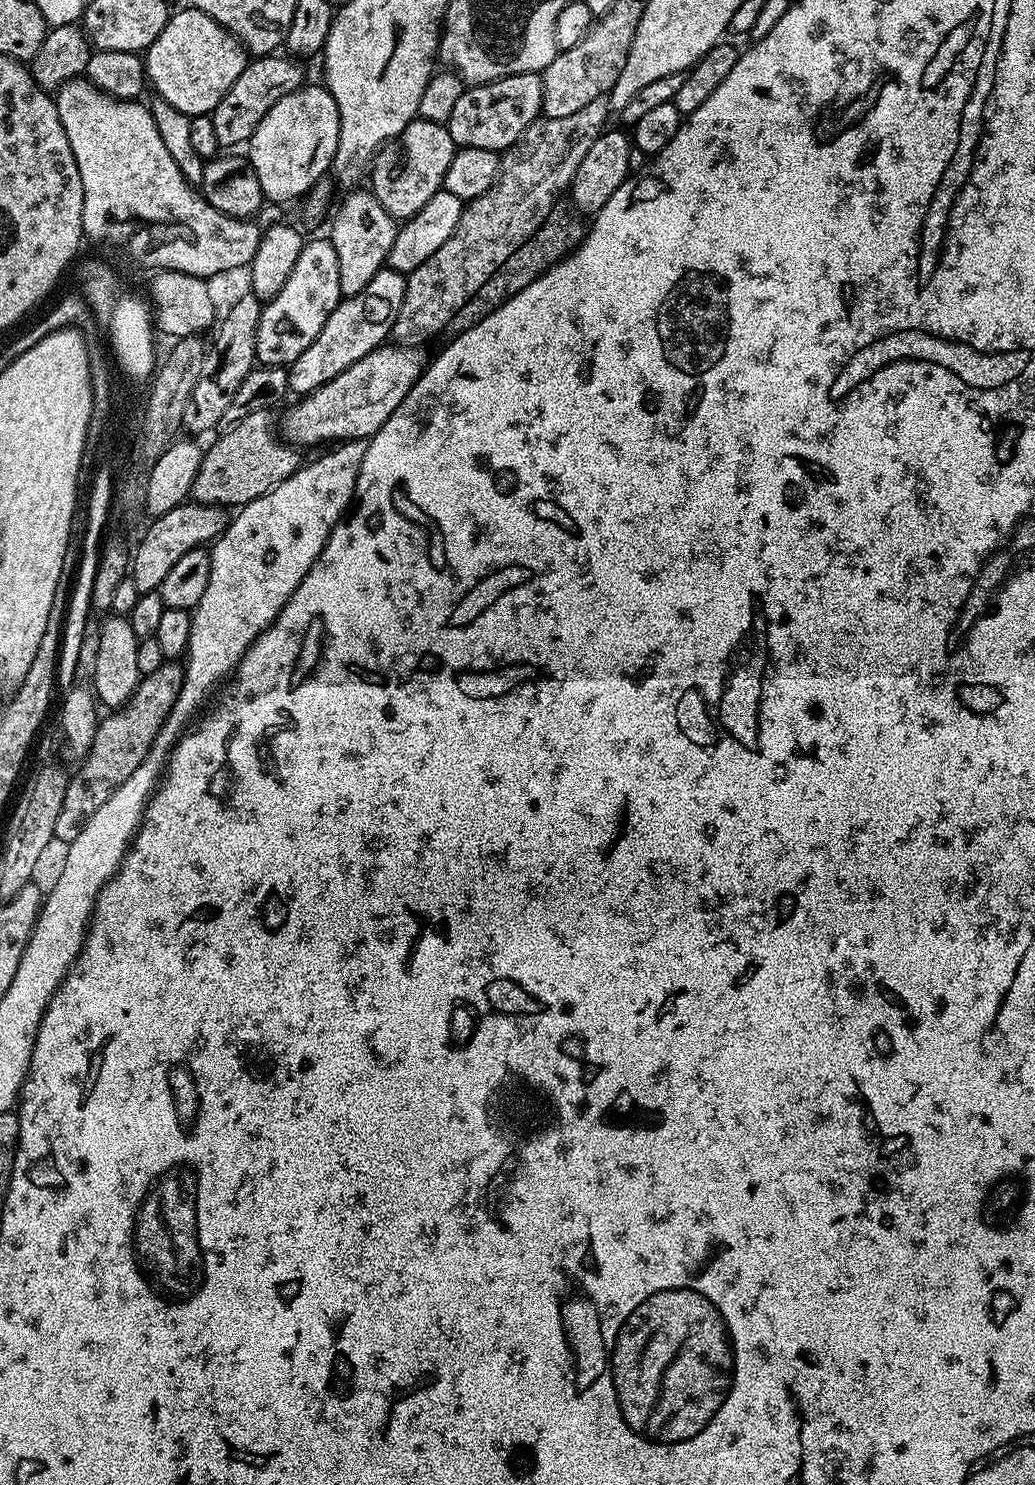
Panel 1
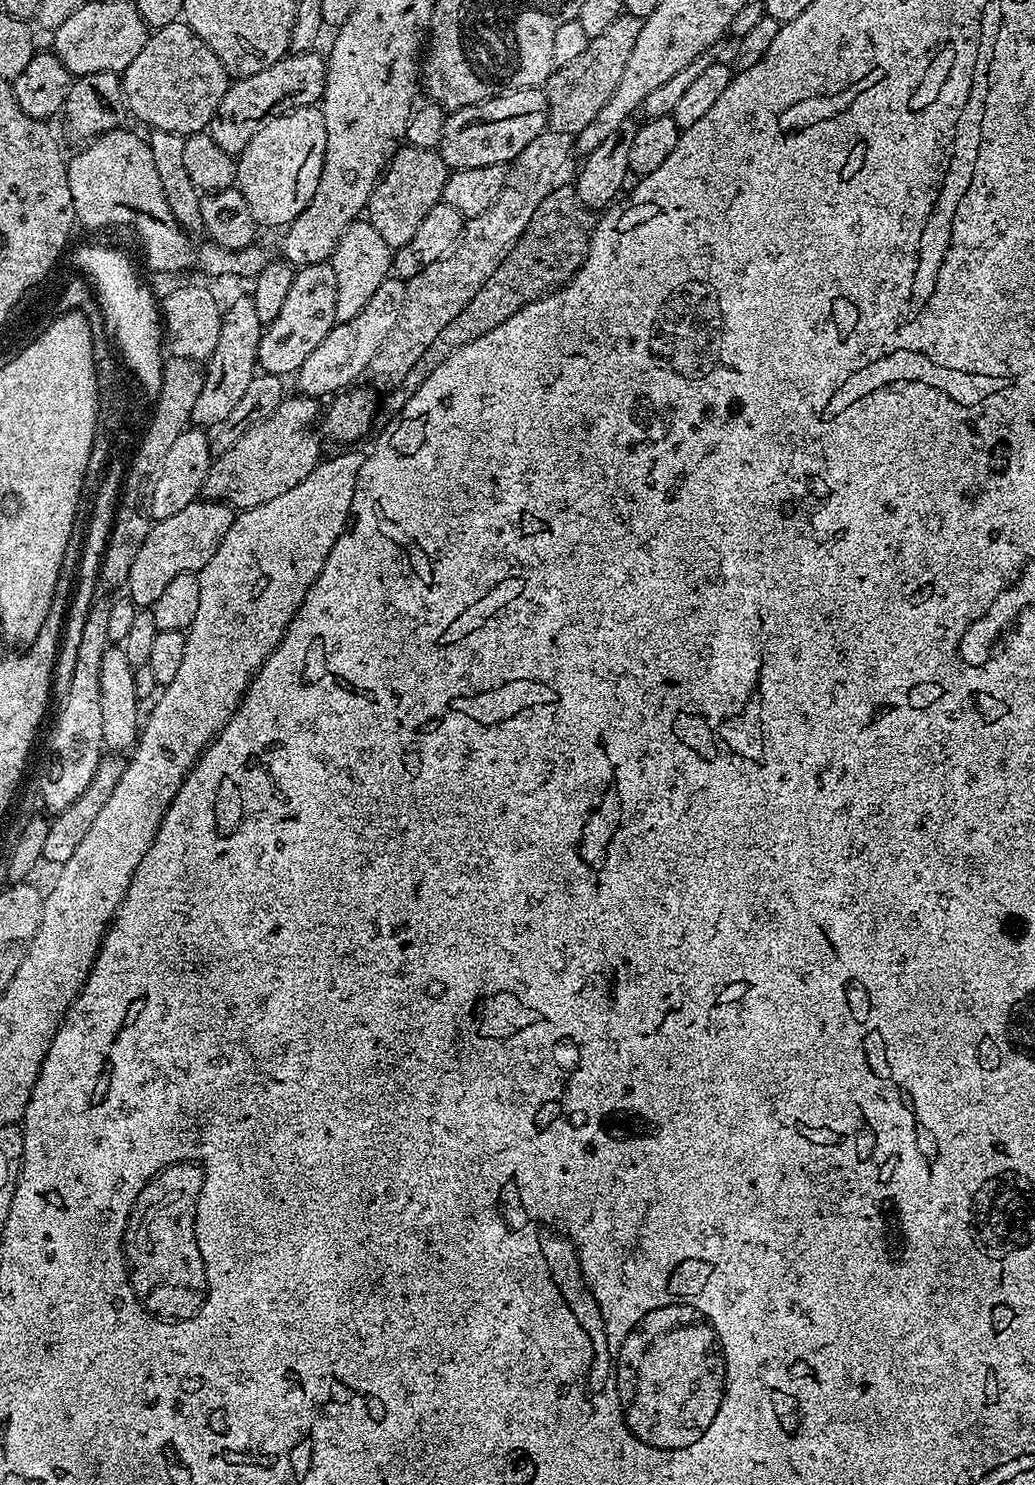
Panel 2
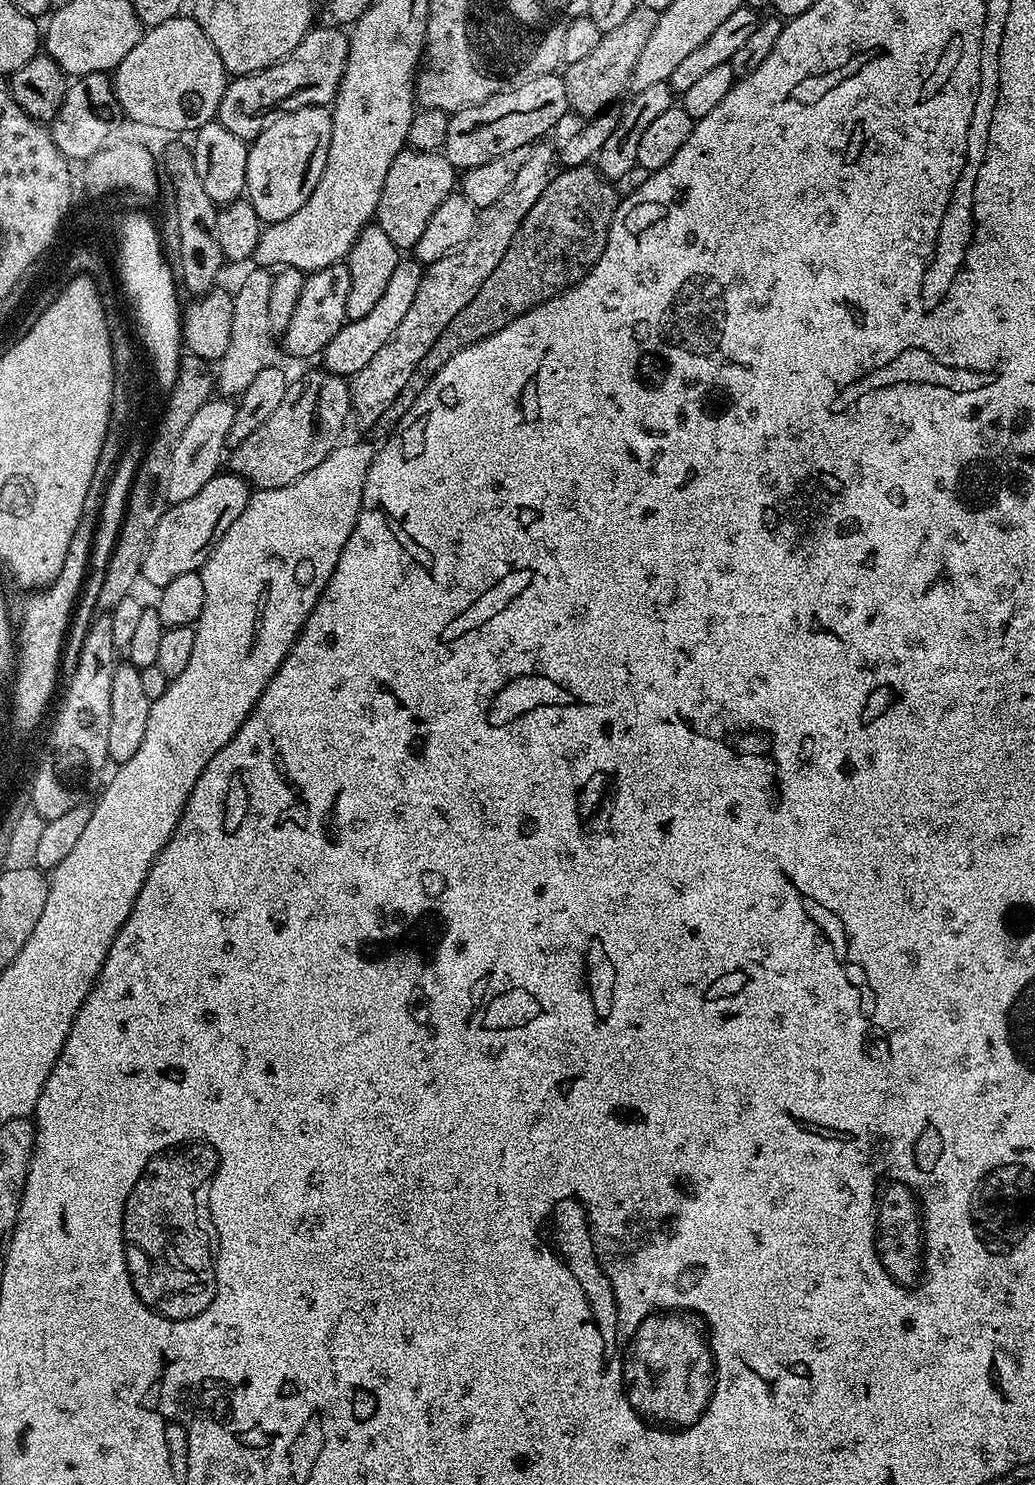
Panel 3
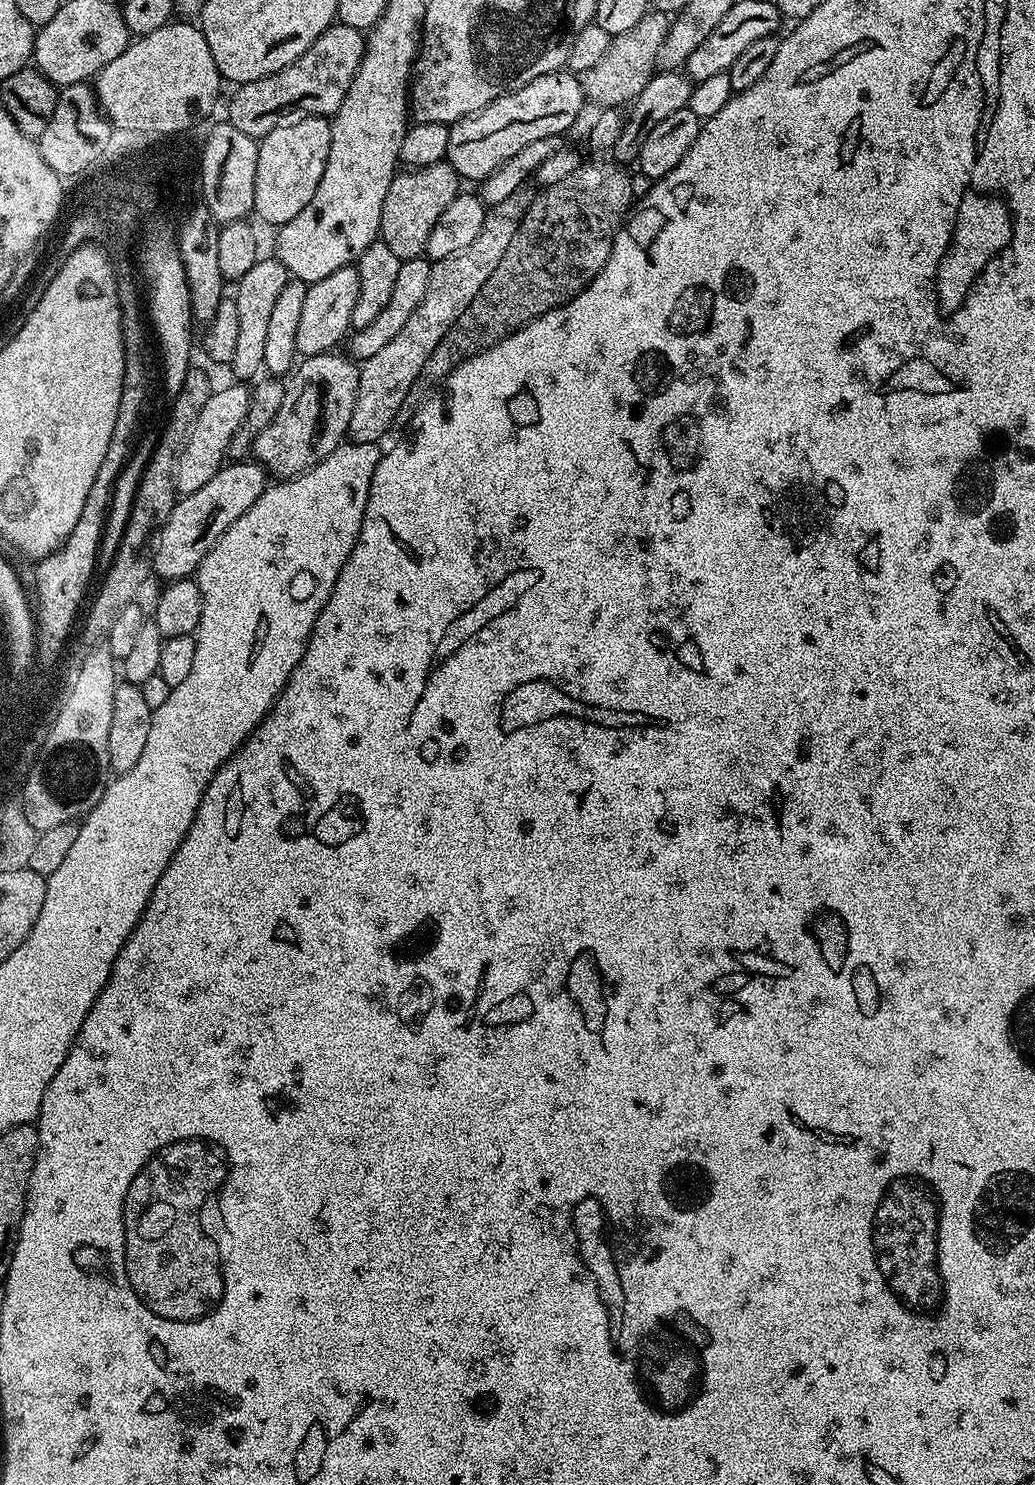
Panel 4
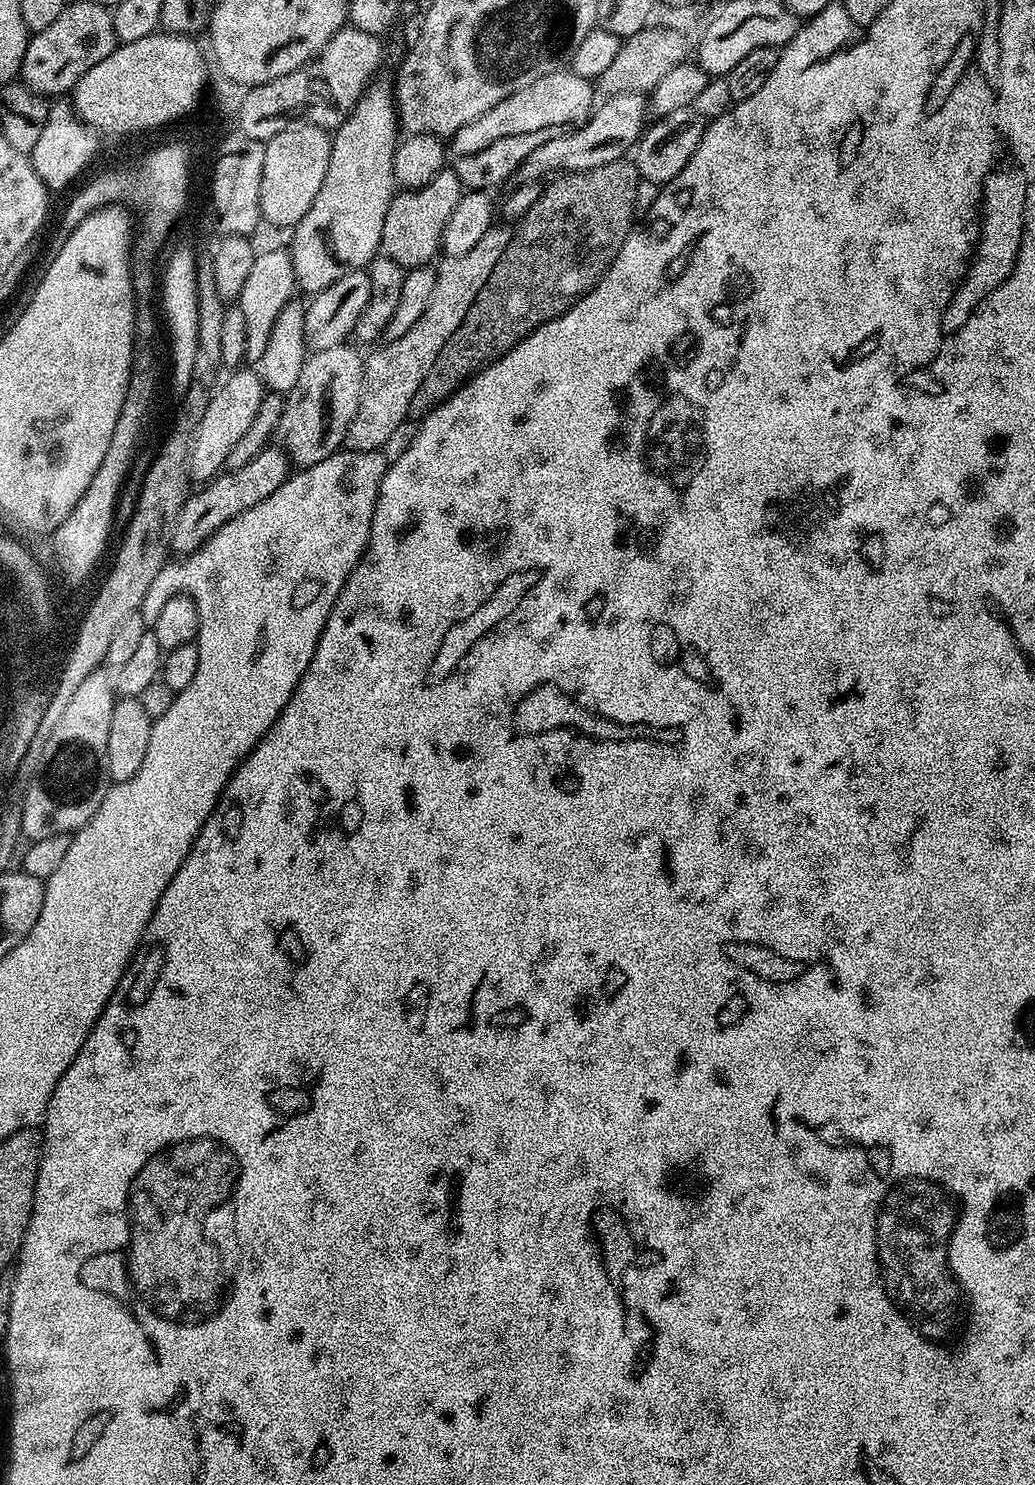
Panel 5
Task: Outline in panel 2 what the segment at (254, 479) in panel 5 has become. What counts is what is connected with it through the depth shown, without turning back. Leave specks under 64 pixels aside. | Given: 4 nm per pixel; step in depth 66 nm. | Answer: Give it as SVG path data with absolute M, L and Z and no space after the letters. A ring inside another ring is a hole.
M201 498L190 502L190 506L178 510L178 514L170 514L170 518L156 520L150 534L146 534L146 542L142 542L142 550L138 550L138 558L134 558L134 563L130 565L127 592L141 605L154 605L157 598L162 595L162 590L166 590L170 578L178 578L178 574L182 572L199 570L204 567L206 562L210 562L214 550L218 550L222 538L226 538L226 530L230 530L233 519L234 508L231 503L220 498Z

